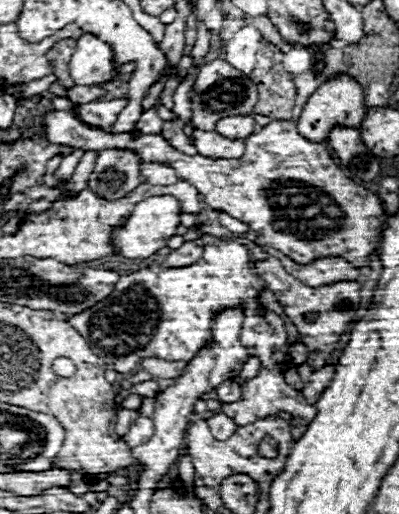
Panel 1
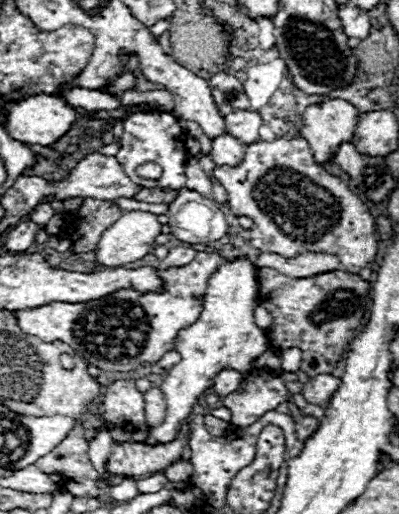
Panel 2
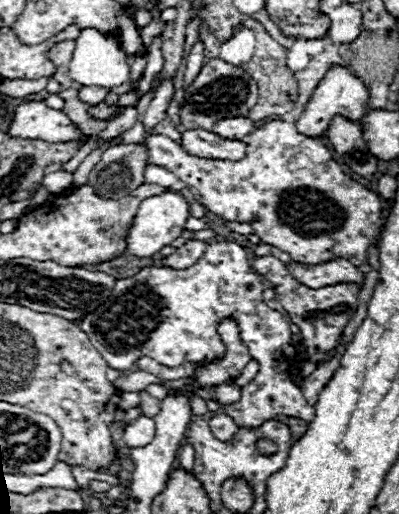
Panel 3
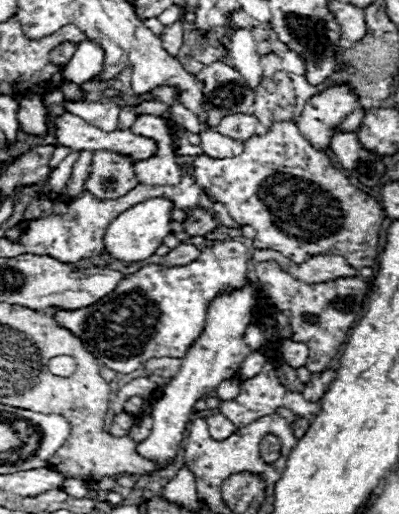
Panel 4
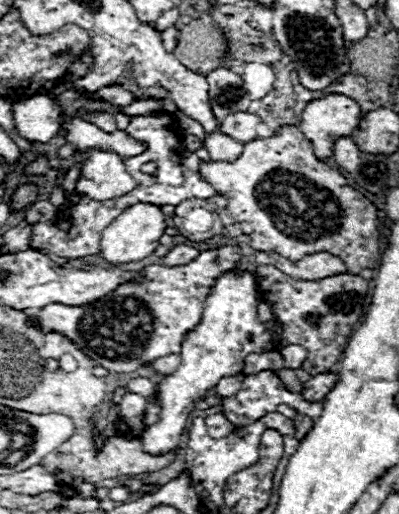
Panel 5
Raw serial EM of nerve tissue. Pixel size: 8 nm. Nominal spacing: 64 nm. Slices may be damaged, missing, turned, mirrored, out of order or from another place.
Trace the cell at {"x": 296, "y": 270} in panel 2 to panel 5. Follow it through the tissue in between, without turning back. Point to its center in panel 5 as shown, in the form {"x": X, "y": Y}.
{"x": 315, "y": 267}

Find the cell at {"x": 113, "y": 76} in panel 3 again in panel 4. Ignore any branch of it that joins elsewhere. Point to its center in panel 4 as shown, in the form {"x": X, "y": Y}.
{"x": 88, "y": 60}

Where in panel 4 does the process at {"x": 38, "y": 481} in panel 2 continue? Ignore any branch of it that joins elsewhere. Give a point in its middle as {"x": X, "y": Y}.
{"x": 36, "y": 481}

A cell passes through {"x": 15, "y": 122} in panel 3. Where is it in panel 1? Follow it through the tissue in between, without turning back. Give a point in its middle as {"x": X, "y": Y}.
{"x": 288, "y": 190}

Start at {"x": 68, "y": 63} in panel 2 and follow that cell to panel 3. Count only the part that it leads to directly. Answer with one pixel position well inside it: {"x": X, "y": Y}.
{"x": 11, "y": 60}

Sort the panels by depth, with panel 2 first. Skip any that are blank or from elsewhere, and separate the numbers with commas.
2, 5, 4, 1, 3

